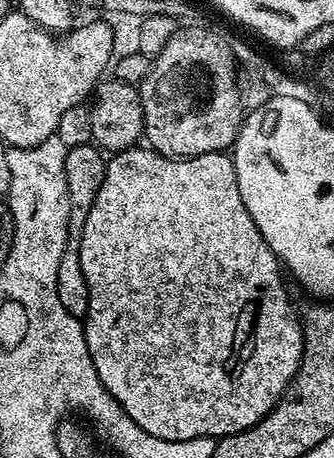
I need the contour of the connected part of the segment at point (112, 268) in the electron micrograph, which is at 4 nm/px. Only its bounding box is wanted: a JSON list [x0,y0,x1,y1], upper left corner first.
[80,149,302,442]

